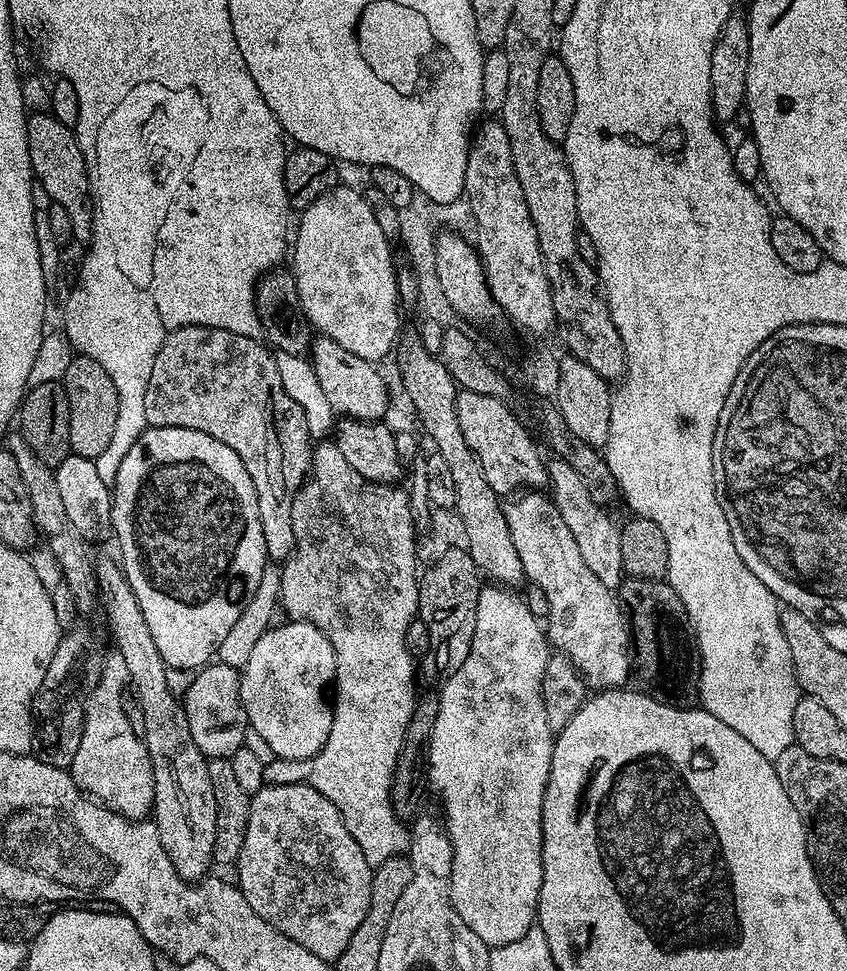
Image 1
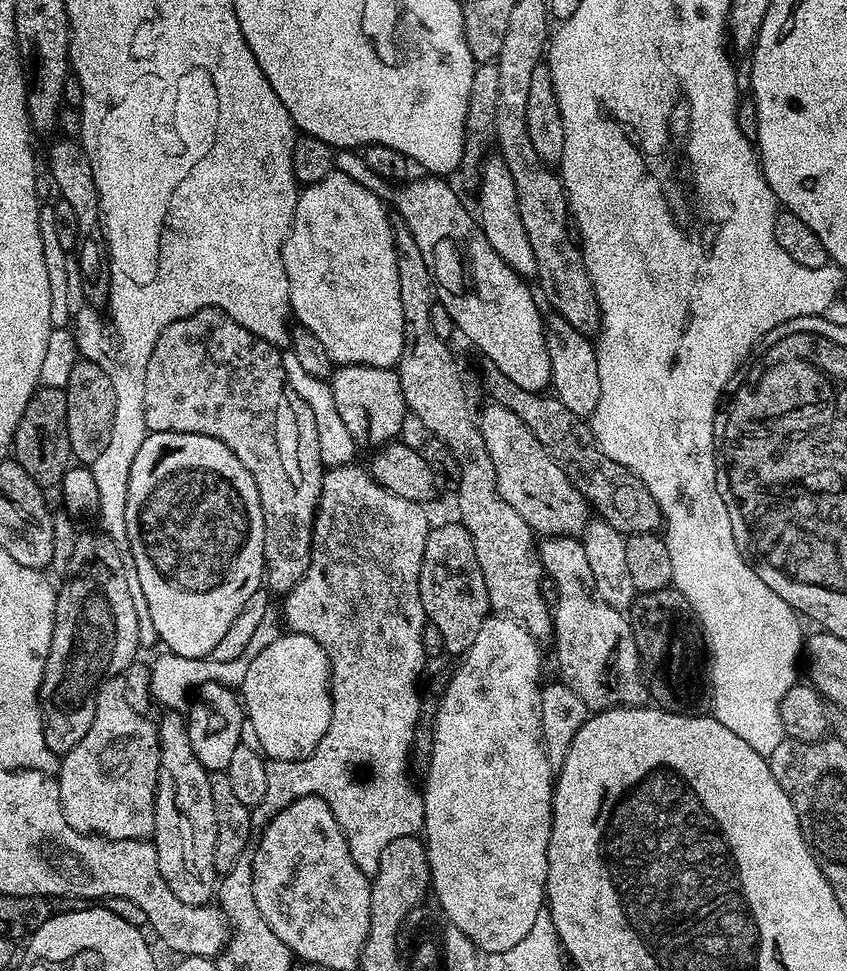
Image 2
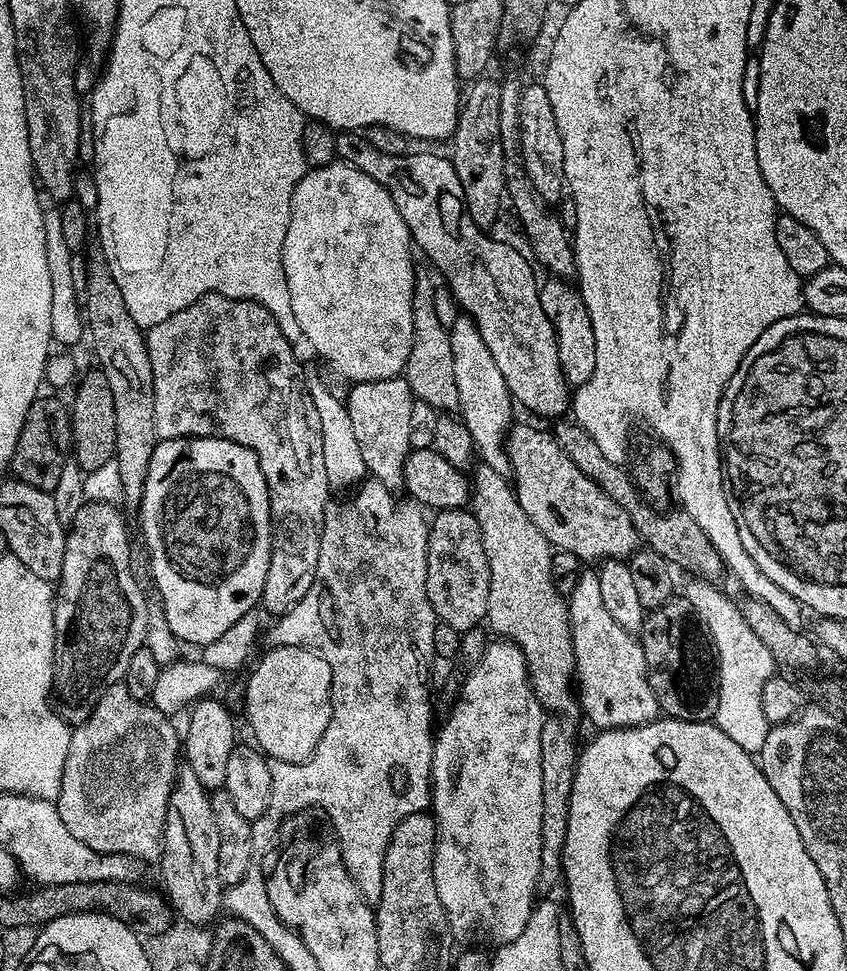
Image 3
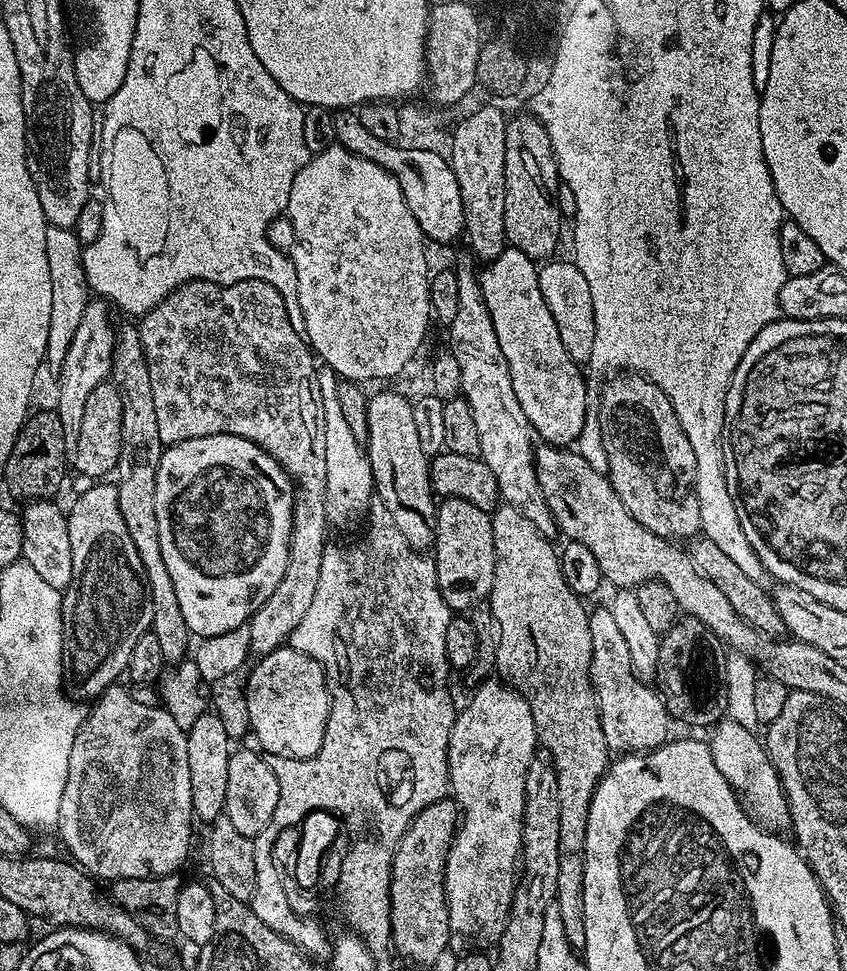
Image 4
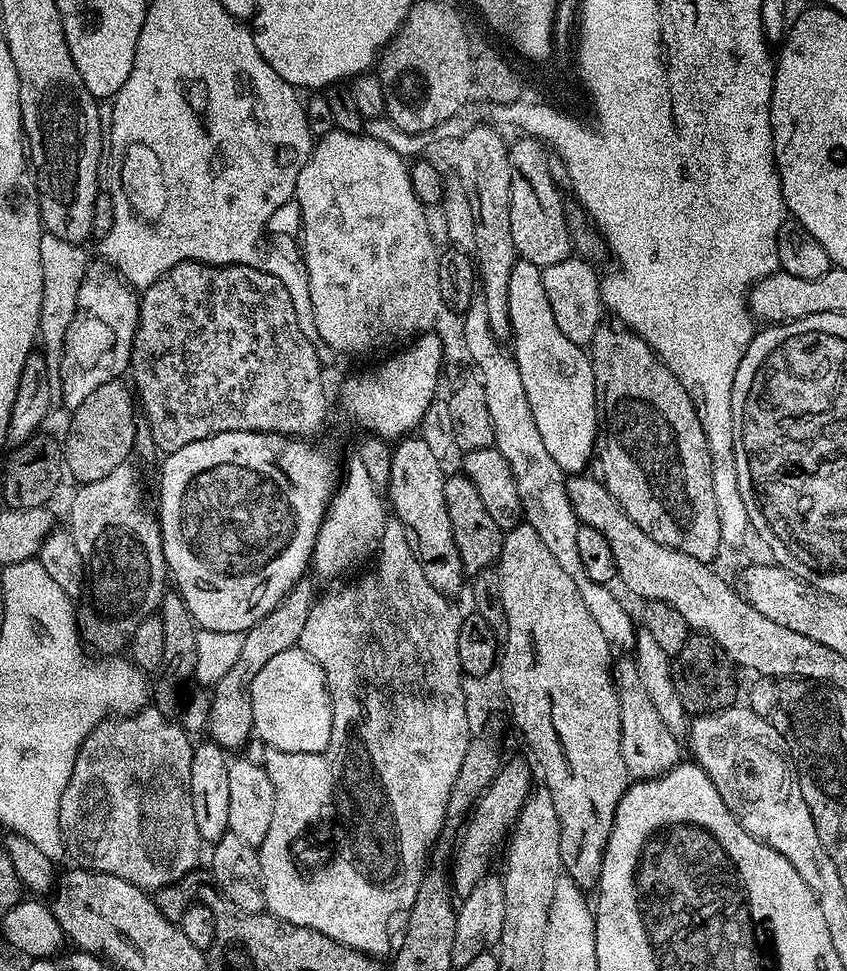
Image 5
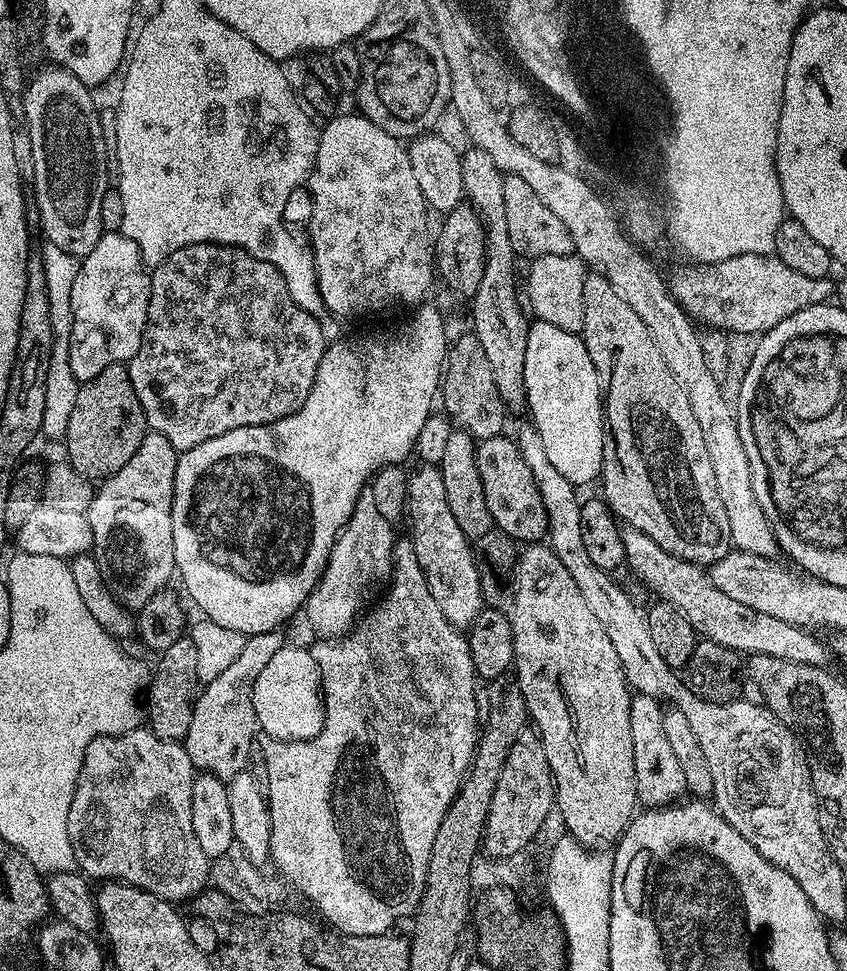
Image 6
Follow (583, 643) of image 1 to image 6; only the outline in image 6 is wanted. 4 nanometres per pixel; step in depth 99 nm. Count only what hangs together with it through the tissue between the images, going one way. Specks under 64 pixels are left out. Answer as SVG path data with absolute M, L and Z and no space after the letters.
M641 692L633 695L630 702L630 742L634 742L634 782L636 799L645 809L675 804L688 792L686 774L682 774L682 766L664 733L663 717L661 701Z

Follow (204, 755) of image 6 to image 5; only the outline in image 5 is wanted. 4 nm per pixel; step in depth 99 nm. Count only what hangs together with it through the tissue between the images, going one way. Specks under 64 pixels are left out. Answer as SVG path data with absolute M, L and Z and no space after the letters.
M300 579L284 595L282 602L278 602L278 606L274 606L274 610L266 614L266 618L259 620L253 628L249 628L244 633L242 651L234 661L233 668L214 685L210 692L206 732L212 735L209 736L211 743L219 744L224 750L230 750L230 748L240 748L248 739L250 741L253 739L254 710L250 702L250 688L258 670L262 670L262 666L266 666L266 662L270 662L274 654L282 654L282 650L290 650L299 645L302 629L306 626L306 618L310 618L310 610L318 599L318 592L312 589L309 580Z

